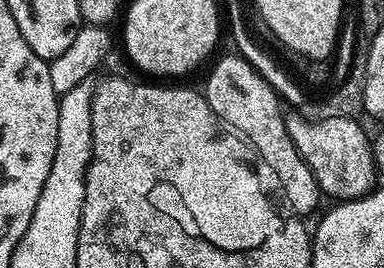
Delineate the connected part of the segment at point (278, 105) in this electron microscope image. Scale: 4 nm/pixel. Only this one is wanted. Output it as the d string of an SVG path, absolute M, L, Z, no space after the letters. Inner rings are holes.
M240 55L232 56L221 57L214 63L213 70L210 71L209 78L206 79L205 86L203 86L203 92L207 103L211 107L211 111L215 111L215 115L222 125L236 131L241 137L245 138L248 144L256 151L256 154L258 151L270 171L277 176L277 181L281 184L281 193L285 196L286 203L297 212L294 214L305 215L301 213L313 212L316 214L318 212L317 204L323 201L323 194L319 183L315 179L315 175L311 171L311 167L307 167L307 163L299 155L299 151L295 147L291 135L287 135L287 127L285 126L286 114L284 112L281 113L281 109L283 110L281 98L257 74L255 67L251 67L251 63L247 63L245 58Z

